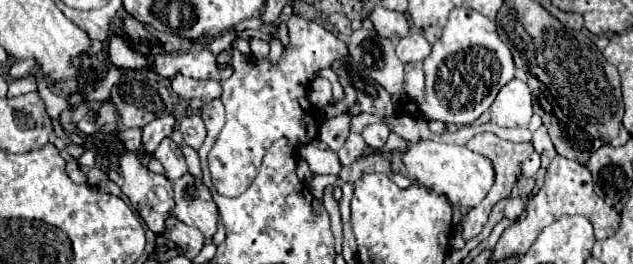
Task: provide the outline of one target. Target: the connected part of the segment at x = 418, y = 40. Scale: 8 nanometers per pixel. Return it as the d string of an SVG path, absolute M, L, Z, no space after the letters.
M409 34L399 40L397 56L403 64L419 64L431 54L431 44L421 34Z

